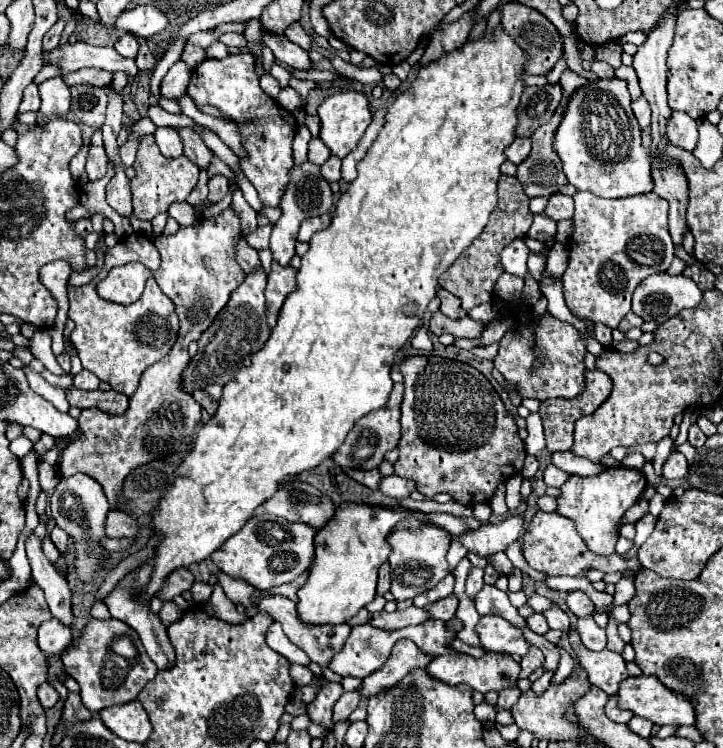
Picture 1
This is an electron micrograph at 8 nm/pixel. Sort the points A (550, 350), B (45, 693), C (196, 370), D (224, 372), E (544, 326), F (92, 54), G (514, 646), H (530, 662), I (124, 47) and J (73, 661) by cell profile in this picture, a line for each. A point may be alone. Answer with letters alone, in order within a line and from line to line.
A E
B
C D
F
G
H
I
J

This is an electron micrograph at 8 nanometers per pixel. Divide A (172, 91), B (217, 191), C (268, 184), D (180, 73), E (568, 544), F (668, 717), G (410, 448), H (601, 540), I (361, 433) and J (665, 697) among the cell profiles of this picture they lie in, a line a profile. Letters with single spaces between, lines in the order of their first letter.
A D
B
C
E
F J
G
H
I

